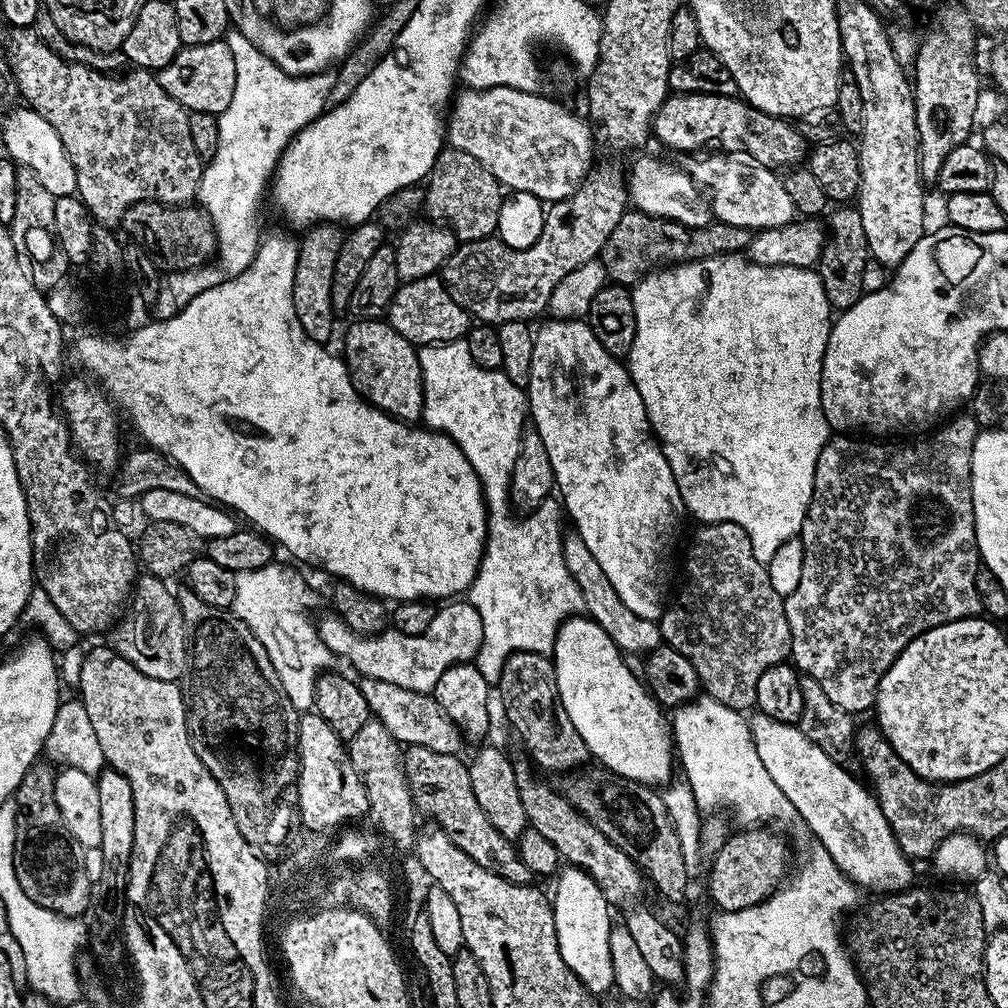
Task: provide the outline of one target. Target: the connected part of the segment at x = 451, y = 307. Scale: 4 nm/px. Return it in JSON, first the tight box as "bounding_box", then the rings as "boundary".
{"bounding_box":[386,274,470,346],"boundary":[[[436,274],[403,281],[394,298],[388,303],[386,320],[394,330],[398,330],[398,334],[402,334],[402,338],[417,346],[443,344],[464,338],[470,327],[467,310],[458,302],[454,302],[443,279]]]}

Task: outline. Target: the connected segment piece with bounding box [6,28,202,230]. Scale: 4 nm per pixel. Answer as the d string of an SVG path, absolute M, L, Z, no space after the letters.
M12 28L9 33L6 55L16 91L23 103L46 118L62 138L62 146L74 166L76 191L99 227L115 229L127 208L145 202L184 206L197 199L202 161L191 138L189 111L162 90L151 71L128 70L121 76L100 72L63 60L32 28Z

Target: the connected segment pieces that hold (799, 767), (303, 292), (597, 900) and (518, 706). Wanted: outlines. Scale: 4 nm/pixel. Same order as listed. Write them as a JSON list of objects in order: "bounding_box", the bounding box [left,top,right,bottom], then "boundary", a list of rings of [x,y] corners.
[{"bounding_box":[748,711,913,894],"boundary":[[[762,711],[755,715],[748,720],[754,750],[758,750],[766,774],[774,778],[774,786],[782,790],[799,819],[804,819],[805,826],[816,835],[815,843],[821,844],[861,889],[885,888],[885,893],[895,894],[909,887],[913,883],[913,861],[898,846],[875,795],[863,783],[860,785],[837,757],[826,754],[822,746],[814,746],[799,726],[772,720]]]},{"bounding_box":[294,222,342,345],"boundary":[[[321,222],[309,227],[304,237],[298,240],[298,266],[294,270],[294,314],[298,314],[298,322],[302,330],[314,342],[322,345],[329,343],[332,336],[332,299],[330,286],[334,278],[334,262],[338,258],[342,232],[335,224]]]},{"bounding_box":[552,867,614,996],"boundary":[[[563,867],[554,883],[556,888],[552,893],[552,913],[559,953],[588,992],[602,996],[614,986],[609,944],[609,934],[614,927],[613,920],[610,920],[611,905],[597,883],[580,868]]]},{"bounding_box":[498,653,589,774],"boundary":[[[511,653],[505,660],[498,691],[504,699],[504,712],[513,730],[520,735],[521,742],[529,752],[527,755],[537,769],[568,774],[583,769],[589,763],[588,747],[586,742],[582,742],[582,734],[578,734],[574,722],[570,722],[570,714],[566,714],[562,706],[556,685],[556,666],[547,655]]]}]

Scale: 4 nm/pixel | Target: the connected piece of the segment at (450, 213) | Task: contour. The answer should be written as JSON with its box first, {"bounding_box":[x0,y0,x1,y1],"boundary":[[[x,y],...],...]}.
{"bounding_box":[423,146,504,241],"boundary":[[[451,146],[441,147],[438,158],[434,162],[432,171],[426,177],[424,188],[423,211],[428,212],[427,219],[439,222],[452,229],[457,241],[487,240],[496,232],[498,226],[498,214],[504,204],[502,186],[478,162],[466,154],[466,150],[458,150]]]}

